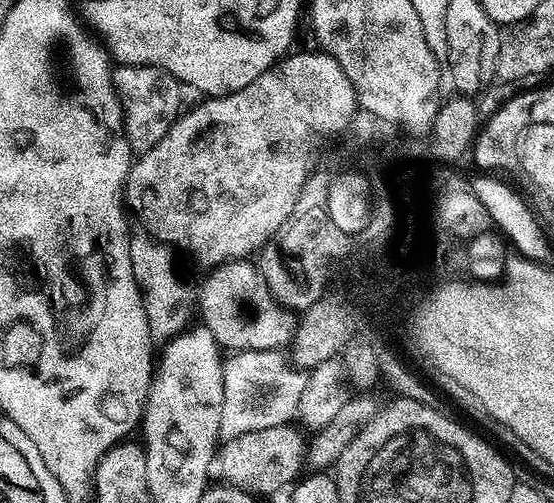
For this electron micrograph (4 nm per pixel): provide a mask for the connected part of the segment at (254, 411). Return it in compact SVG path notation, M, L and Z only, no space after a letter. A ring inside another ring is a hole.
M243 349L224 358L222 371L222 438L247 435L247 431L263 431L263 427L287 425L297 417L297 407L305 390L307 377L300 368L290 364L284 352L276 349Z

